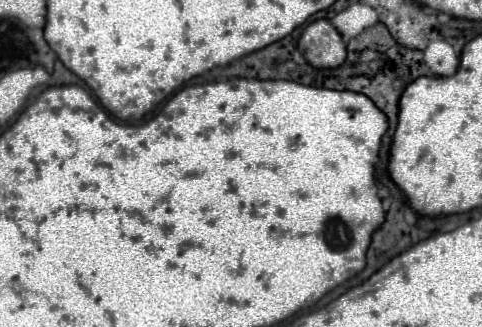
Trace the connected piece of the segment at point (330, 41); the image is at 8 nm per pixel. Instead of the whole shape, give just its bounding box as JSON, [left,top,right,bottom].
[299,19,345,69]

